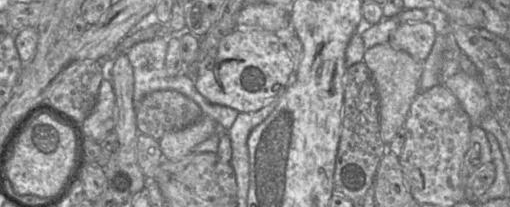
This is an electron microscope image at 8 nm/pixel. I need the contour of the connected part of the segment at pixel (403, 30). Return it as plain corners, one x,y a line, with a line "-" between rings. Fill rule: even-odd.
400,23
388,42
393,48
403,50
415,60
424,62
432,50
436,36
435,28
430,23

